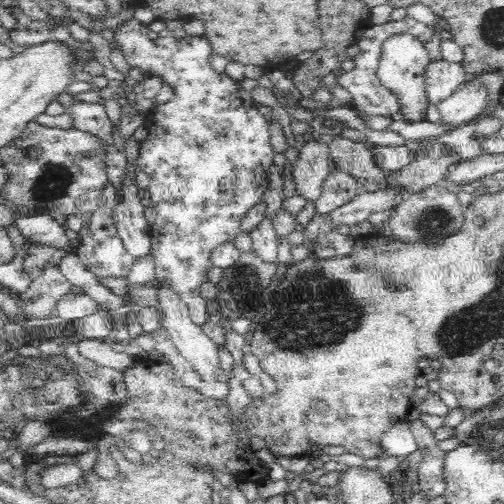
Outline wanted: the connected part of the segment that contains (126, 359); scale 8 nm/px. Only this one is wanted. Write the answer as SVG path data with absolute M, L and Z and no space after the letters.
M82 339L77 343L77 349L80 356L91 360L96 366L114 368L125 371L136 364L136 359L127 353L114 352L110 348L111 339L109 340L88 340Z

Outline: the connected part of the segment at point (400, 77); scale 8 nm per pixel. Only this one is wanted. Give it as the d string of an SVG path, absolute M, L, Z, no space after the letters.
M410 35L394 36L392 39L384 42L377 76L379 77L381 85L391 92L395 106L399 107L398 114L404 116L406 122L424 122L424 120L428 120L426 116L428 116L428 108L432 106L432 101L430 101L430 97L428 97L426 83L424 82L426 81L426 72L429 70L430 64L431 60L425 46Z

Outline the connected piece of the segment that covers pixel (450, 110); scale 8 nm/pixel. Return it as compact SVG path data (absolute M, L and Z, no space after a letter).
M482 77L469 79L452 96L436 103L440 112L440 126L456 128L472 120L485 105L487 90Z

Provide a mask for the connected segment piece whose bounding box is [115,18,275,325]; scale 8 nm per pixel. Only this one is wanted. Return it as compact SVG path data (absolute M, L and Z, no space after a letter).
M134 18L118 27L115 39L130 67L138 67L148 76L161 76L163 83L174 89L168 102L156 105L147 113L148 138L140 142L136 164L151 178L146 201L155 211L150 232L151 253L155 256L155 285L171 290L187 307L190 320L201 325L207 320L207 301L201 296L200 286L209 281L207 273L213 268L212 251L219 244L233 242L243 231L240 222L246 212L264 202L275 155L270 144L270 122L254 106L250 90L232 81L227 74L212 69L209 58L213 56L213 49L204 35L159 38L150 35L148 26Z

